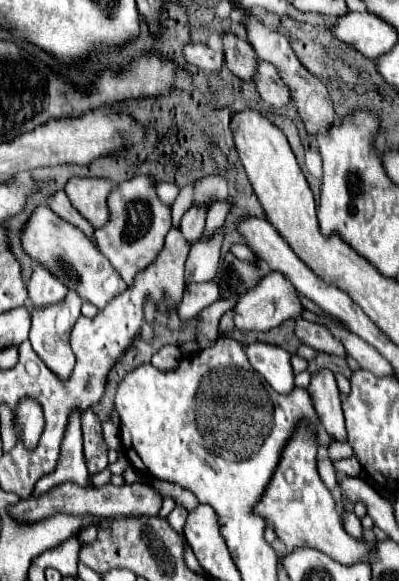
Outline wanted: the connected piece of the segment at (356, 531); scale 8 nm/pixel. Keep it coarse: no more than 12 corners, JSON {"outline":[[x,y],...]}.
{"outline":[[345,512],[345,530],[351,538],[363,540],[361,520]]}

